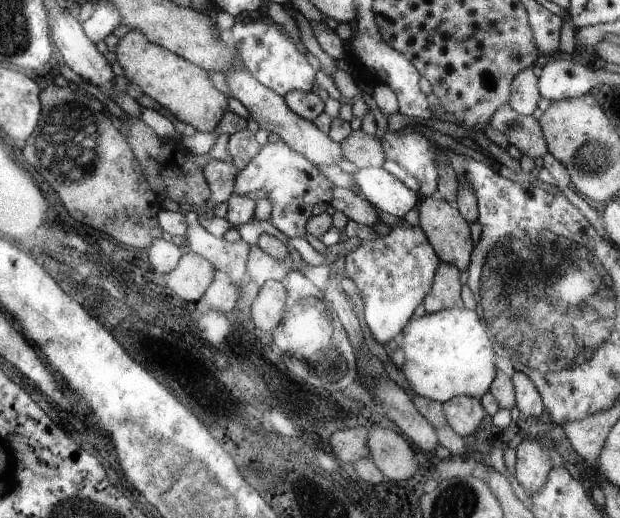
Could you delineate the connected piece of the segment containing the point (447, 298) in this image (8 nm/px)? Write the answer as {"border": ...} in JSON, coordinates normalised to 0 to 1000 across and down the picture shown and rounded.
{"border":[[[713,506],[706,512],[700,548],[694,554],[694,566],[681,581],[689,606],[708,604],[731,595],[748,595],[750,581],[745,575],[748,554],[742,546],[744,523],[732,512]]]}

